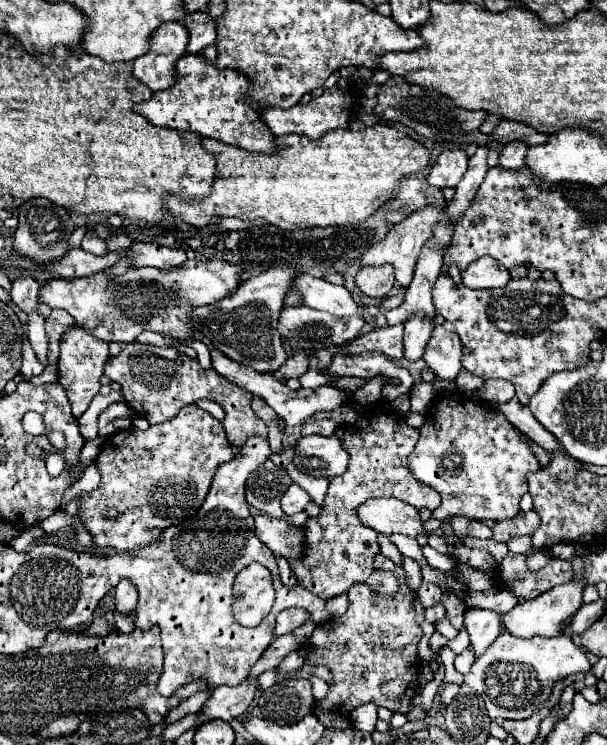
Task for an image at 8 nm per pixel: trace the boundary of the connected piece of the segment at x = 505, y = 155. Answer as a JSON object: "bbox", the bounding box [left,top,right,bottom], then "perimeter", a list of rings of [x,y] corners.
{"bbox":[499,140,527,170],"perimeter":[[[515,140],[515,142],[509,142],[503,146],[501,154],[499,154],[499,164],[501,168],[507,168],[507,170],[517,170],[521,166],[525,166],[525,154],[527,154],[527,146],[523,146],[523,142]]]}

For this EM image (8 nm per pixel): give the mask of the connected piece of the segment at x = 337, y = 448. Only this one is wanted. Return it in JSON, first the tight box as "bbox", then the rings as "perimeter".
{"bbox":[293,434,349,478],"perimeter":[[[319,434],[303,436],[297,440],[295,450],[297,450],[293,458],[295,468],[315,478],[341,476],[347,470],[349,454],[335,436],[329,436],[329,438]]]}

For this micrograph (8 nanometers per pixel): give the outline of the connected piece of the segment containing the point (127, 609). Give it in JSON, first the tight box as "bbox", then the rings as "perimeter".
{"bbox":[115,580,137,614],"perimeter":[[[127,580],[119,582],[115,588],[115,612],[119,614],[131,614],[137,606],[137,588]]]}

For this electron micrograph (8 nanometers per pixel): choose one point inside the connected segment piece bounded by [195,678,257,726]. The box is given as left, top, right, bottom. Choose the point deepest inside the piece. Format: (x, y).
(227, 702)

